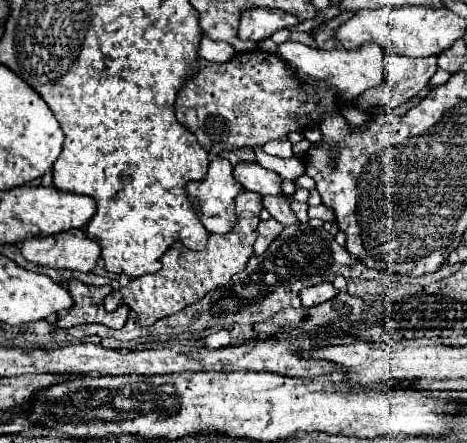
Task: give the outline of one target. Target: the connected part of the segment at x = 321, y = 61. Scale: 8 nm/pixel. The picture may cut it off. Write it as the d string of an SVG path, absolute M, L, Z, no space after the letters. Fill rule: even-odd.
M288 40L278 46L276 54L282 56L282 60L286 60L294 68L294 72L302 76L302 80L310 80L310 84L324 82L336 92L342 92L342 100L346 100L346 106L350 106L358 94L378 86L384 80L384 52L382 48L378 48L378 44L362 44L362 48L356 50L346 50L346 48L320 50Z

